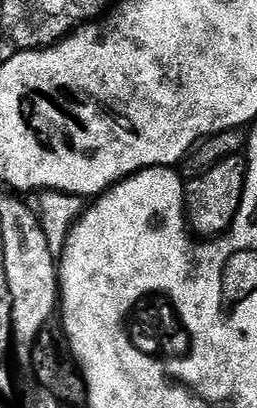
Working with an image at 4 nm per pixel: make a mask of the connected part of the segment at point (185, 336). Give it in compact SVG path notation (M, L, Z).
M162 288L142 292L141 298L122 312L122 336L126 336L126 344L130 344L138 356L146 356L146 360L154 360L154 364L182 364L194 356L194 332L190 332L182 308L174 304L174 296L162 292Z

